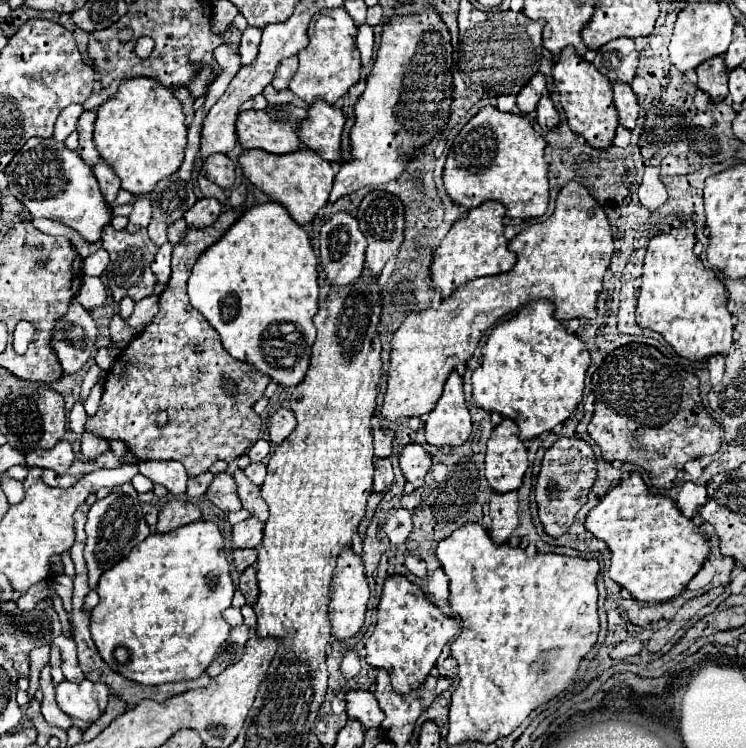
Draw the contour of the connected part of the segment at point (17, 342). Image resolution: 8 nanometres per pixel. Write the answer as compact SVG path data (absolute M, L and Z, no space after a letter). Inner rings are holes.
M21 321L21 323L17 325L17 329L15 329L15 333L13 333L13 347L15 347L15 351L17 351L19 355L27 351L27 345L29 345L29 341L33 339L33 335L35 335L35 327L33 327L31 323Z

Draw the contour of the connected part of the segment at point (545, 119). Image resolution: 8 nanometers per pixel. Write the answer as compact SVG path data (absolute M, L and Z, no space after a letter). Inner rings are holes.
M549 95L541 97L537 105L537 123L541 125L541 129L553 129L559 125L559 113Z

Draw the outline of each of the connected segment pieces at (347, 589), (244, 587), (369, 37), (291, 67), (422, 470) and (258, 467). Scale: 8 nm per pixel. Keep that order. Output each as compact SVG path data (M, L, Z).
M345 547L337 557L337 567L333 571L333 585L331 585L331 601L329 601L329 617L333 623L335 639L347 641L361 629L367 605L369 605L369 585L365 577L363 559L355 555L351 547Z
M247 567L243 573L241 573L241 579L239 579L239 589L241 593L245 595L247 599L247 605L253 605L257 601L257 569L255 567Z
M361 25L359 27L357 47L361 51L361 63L369 65L369 61L373 57L373 27L369 27L369 25Z
M297 57L283 59L283 61L279 63L279 69L277 69L275 77L273 77L273 87L279 89L279 91L281 91L281 89L287 89L287 85L289 85L291 77L295 75L295 71L297 71Z
M411 443L403 447L403 453L399 457L399 467L405 475L405 481L413 485L413 489L423 487L425 473L431 469L431 457L423 451L421 445Z
M249 463L249 465L245 467L245 475L247 475L255 485L261 485L263 479L265 479L265 475L267 475L265 463Z

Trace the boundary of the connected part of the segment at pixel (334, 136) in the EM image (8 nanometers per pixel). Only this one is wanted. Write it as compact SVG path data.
M317 99L307 107L307 119L301 121L297 137L321 159L333 163L341 159L341 131L345 117L339 109Z

